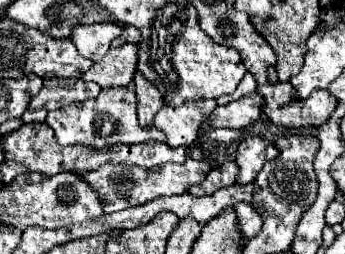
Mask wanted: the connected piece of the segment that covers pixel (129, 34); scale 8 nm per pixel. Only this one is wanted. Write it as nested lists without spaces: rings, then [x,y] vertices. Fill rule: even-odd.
[[[125,27],[123,35],[119,39],[114,39],[111,43],[111,48],[123,45],[123,43],[141,43],[141,33],[137,27]]]

